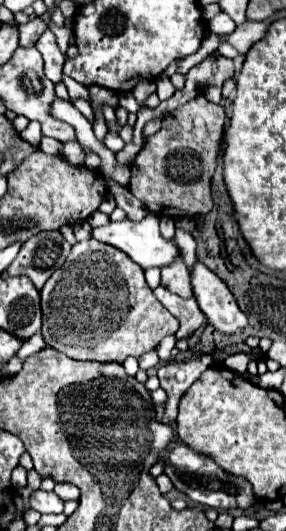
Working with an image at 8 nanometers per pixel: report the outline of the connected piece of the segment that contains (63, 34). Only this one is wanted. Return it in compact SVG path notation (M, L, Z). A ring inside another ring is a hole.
M52 20L48 22L47 28L49 28L50 30L52 30L52 32L54 32L60 50L66 56L66 51L70 44L69 40L72 34L72 30L65 26L61 28L57 27Z

